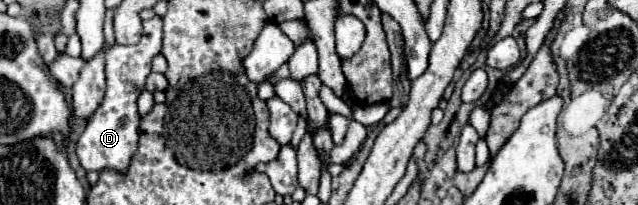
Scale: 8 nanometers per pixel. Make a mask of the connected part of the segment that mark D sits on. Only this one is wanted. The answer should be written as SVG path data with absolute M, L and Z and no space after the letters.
M161 17L143 20L143 35L137 45L129 47L109 47L105 51L105 99L101 107L87 121L83 135L77 141L77 157L85 171L103 171L111 169L121 175L127 173L131 157L137 151L139 143L139 123L141 115L137 111L137 97L145 89L145 81L151 73L151 61L161 53L163 39L163 23Z

